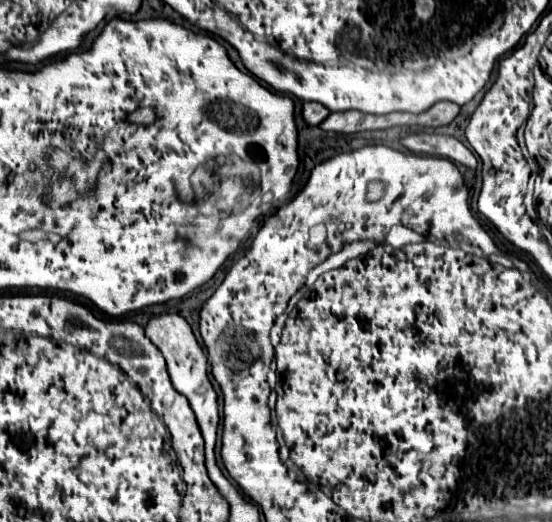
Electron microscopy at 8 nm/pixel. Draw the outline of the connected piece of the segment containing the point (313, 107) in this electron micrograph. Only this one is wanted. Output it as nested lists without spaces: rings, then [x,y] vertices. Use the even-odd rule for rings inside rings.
[[[306,102],[302,110],[302,116],[310,126],[320,126],[328,118],[328,114],[330,110],[326,110],[320,102]]]

